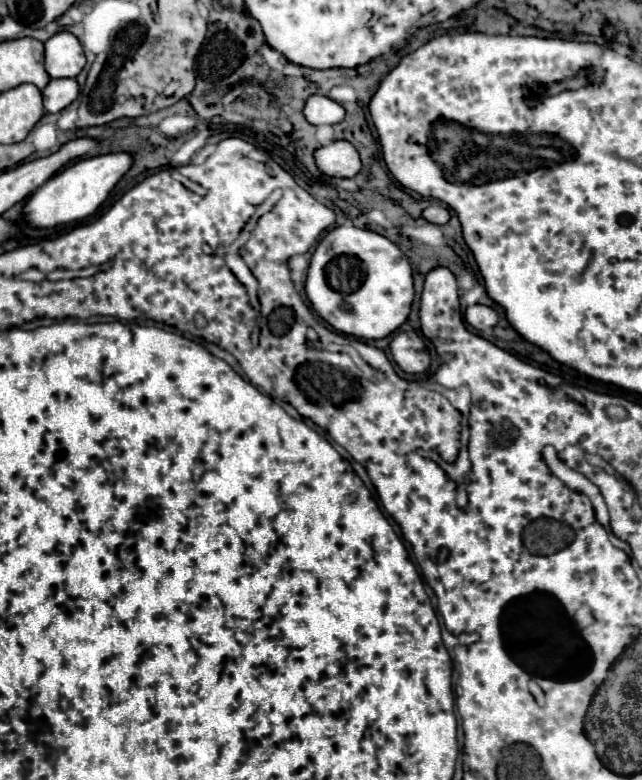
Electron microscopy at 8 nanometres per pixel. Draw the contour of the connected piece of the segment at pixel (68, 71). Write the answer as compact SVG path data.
M58 32L44 42L46 72L50 78L76 78L84 64L84 52L78 38L70 32Z

